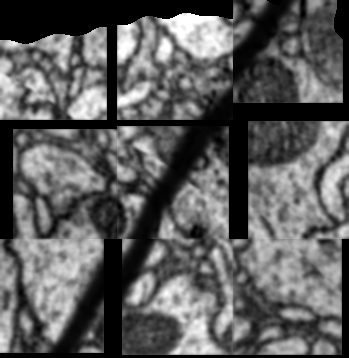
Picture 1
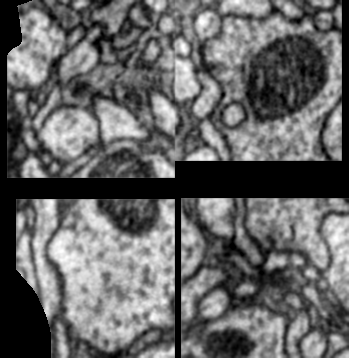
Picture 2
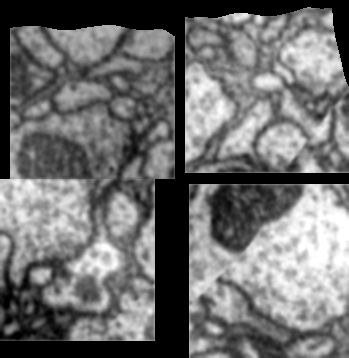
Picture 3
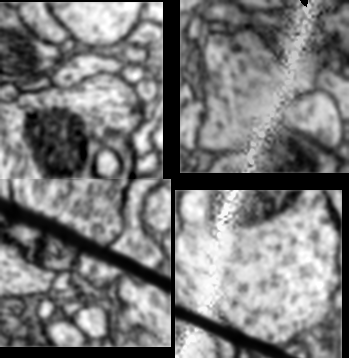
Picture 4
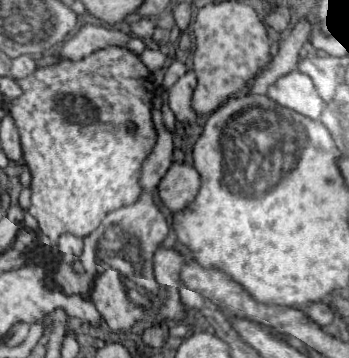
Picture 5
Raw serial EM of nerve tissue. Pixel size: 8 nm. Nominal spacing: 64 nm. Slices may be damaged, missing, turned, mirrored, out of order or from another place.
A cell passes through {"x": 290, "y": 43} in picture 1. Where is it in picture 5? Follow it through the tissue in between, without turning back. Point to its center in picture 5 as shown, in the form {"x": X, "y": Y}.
{"x": 22, "y": 65}

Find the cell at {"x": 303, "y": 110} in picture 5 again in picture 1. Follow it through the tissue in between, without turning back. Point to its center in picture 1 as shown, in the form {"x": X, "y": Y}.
{"x": 55, "y": 171}

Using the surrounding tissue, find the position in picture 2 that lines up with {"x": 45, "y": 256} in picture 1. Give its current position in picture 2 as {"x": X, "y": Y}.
{"x": 86, "y": 258}

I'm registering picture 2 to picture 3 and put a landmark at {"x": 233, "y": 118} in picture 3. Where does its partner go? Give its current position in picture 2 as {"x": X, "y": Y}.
{"x": 117, "y": 94}

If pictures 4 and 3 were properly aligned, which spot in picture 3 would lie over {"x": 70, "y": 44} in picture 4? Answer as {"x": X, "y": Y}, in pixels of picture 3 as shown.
{"x": 66, "y": 66}

